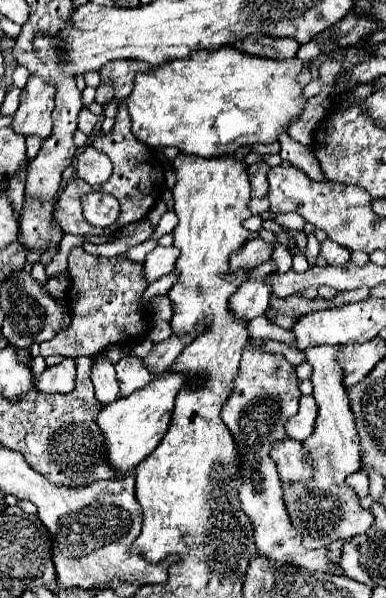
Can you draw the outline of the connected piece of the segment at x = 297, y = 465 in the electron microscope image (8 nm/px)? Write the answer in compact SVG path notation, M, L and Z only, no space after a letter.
M284 440L272 448L272 460L276 462L278 474L284 484L294 484L300 480L310 480L314 468L308 452L298 440Z

